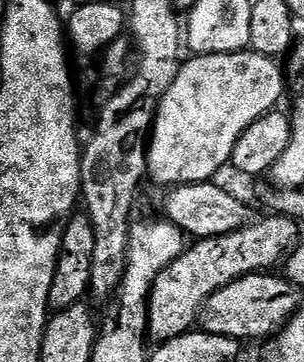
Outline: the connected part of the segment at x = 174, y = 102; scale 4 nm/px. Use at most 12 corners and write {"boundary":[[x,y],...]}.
{"boundary":[[251,49],[181,65],[148,144],[163,188],[215,179],[284,94]]}

